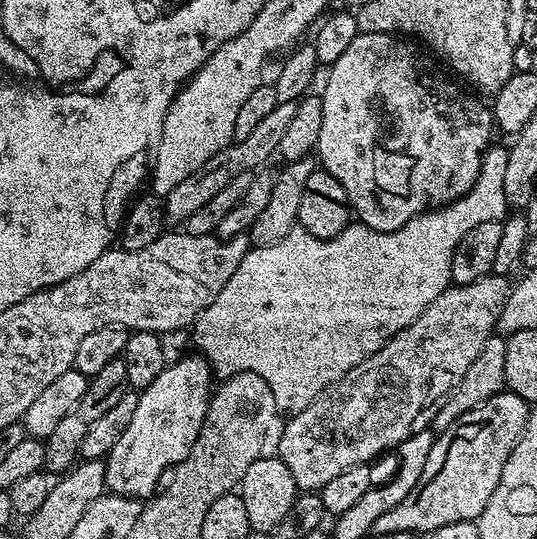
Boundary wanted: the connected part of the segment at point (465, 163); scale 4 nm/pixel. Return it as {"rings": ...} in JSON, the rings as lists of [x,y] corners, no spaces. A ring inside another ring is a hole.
{"rings":[[[360,32],[342,57],[327,68],[328,80],[320,95],[322,133],[318,133],[315,149],[319,166],[346,189],[355,218],[375,231],[402,229],[415,215],[465,195],[474,185],[484,164],[484,153],[493,142],[491,110],[485,104],[483,107],[475,94],[467,95],[459,82],[451,83],[415,45],[392,33]]]}

